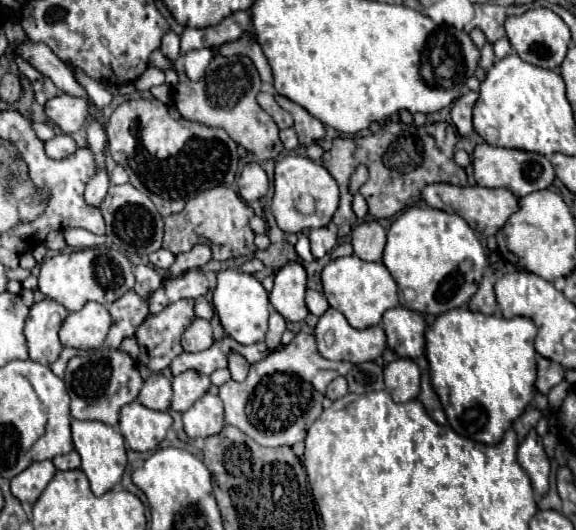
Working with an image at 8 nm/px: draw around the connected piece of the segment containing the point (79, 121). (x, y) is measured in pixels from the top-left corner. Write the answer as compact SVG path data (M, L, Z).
M65 93L53 97L45 105L47 117L61 127L63 133L75 133L87 123L87 109L91 109L89 101L83 97L67 97Z

